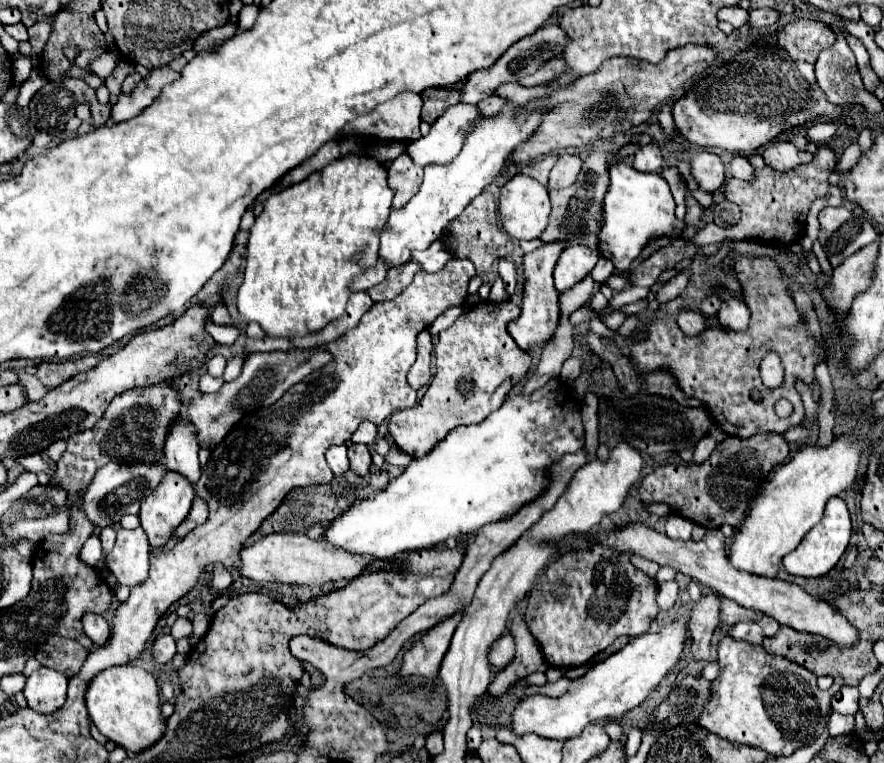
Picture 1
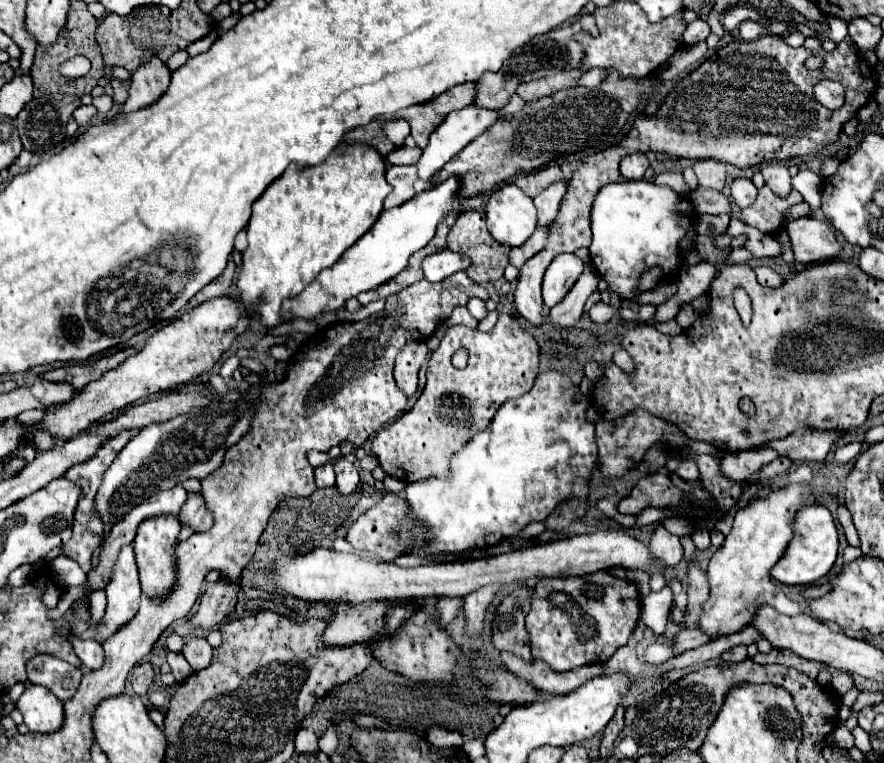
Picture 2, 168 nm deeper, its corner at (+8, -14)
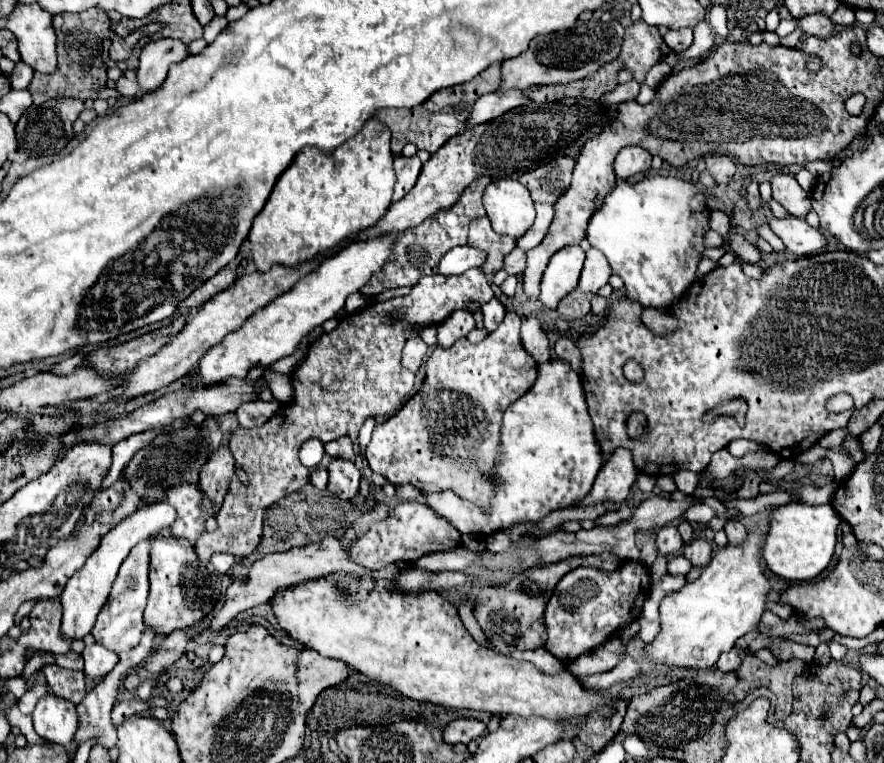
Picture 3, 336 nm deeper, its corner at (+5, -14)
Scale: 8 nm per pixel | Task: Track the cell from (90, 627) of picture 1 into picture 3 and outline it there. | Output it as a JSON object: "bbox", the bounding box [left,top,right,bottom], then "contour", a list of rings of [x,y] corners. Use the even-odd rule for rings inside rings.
{"bbox":[82,644,118,680],"contour":[[[98,644],[86,646],[82,652],[82,658],[84,658],[84,674],[92,680],[100,680],[106,674],[110,674],[118,662],[116,652],[106,650],[104,646],[98,646]]]}

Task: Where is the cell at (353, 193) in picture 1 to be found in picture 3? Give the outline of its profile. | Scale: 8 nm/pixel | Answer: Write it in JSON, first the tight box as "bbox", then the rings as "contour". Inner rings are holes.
{"bbox":[248,124,396,272],"contour":[[[364,124],[364,128],[356,136],[348,138],[332,152],[322,152],[312,146],[302,148],[296,154],[294,162],[278,178],[262,212],[254,218],[248,240],[252,244],[250,248],[254,254],[256,268],[260,272],[266,272],[276,262],[292,266],[310,260],[318,252],[324,252],[346,240],[350,234],[374,226],[374,222],[378,222],[392,204],[392,192],[396,184],[392,160],[394,158],[390,152],[390,130],[386,124]]]}

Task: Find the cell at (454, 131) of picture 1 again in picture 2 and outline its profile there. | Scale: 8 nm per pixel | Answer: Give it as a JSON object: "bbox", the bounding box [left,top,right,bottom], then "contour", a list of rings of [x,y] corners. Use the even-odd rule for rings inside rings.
{"bbox":[415,106,497,182],"contour":[[[467,106],[463,110],[455,110],[451,114],[447,114],[447,118],[437,126],[437,130],[429,136],[429,144],[427,148],[423,150],[421,158],[417,160],[415,168],[417,168],[417,174],[421,180],[425,182],[431,182],[435,178],[435,174],[455,156],[459,154],[473,138],[477,138],[483,130],[487,130],[493,122],[497,120],[497,112],[495,110],[483,110],[483,108],[477,108],[477,106]]]}

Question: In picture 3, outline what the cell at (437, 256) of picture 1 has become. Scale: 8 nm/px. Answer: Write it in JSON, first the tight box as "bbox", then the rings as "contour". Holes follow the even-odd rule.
{"bbox":[438,246,486,276],"contour":[[[456,246],[440,260],[438,272],[444,276],[456,276],[466,272],[468,268],[478,268],[486,262],[486,252],[472,246]]]}

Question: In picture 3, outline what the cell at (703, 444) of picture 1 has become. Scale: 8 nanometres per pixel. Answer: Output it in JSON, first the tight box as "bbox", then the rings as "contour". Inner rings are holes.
{"bbox":[674,470,700,496],"contour":[[[688,470],[674,472],[674,482],[676,482],[678,490],[688,494],[688,496],[694,494],[694,490],[698,486],[698,480],[700,480],[700,474],[696,474],[696,472],[688,472]]]}

